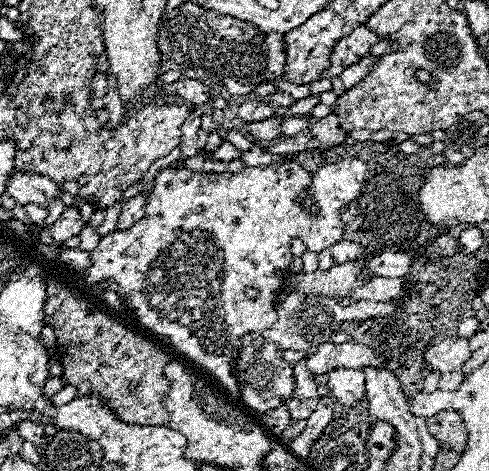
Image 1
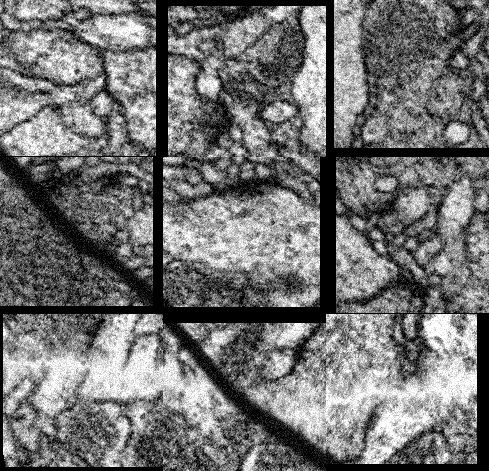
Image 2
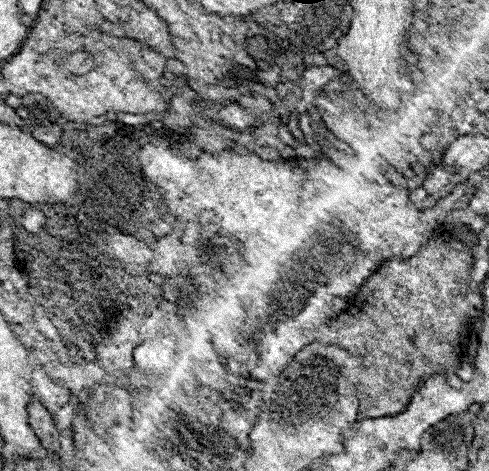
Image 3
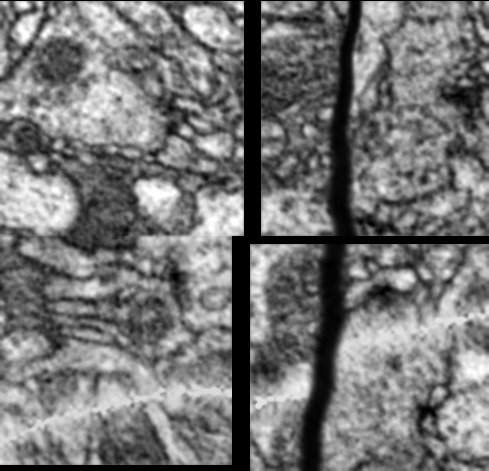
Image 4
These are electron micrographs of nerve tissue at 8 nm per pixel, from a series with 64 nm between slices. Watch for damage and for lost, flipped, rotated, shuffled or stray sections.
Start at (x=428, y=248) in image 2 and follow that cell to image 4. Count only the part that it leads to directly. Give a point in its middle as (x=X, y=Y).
(x=447, y=258)

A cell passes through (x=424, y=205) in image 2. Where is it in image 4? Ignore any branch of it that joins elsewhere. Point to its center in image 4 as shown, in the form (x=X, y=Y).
(x=437, y=204)

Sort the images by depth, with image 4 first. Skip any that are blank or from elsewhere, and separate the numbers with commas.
4, 1, 3, 2

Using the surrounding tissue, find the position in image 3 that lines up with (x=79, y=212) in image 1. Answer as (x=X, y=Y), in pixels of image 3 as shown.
(x=427, y=173)

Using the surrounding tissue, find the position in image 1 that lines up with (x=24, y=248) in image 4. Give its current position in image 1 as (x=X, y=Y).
(x=454, y=248)

